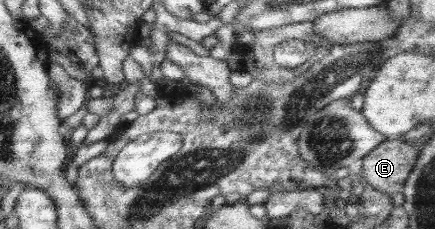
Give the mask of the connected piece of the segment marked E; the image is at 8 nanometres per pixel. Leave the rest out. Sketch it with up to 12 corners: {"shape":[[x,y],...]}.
{"shape":[[383,140],[359,160],[367,185],[399,193],[418,149]]}

